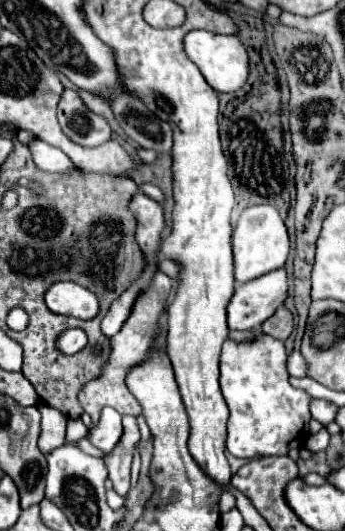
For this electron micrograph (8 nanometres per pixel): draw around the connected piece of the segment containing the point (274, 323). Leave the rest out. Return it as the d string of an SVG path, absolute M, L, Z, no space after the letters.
M278 307L278 311L270 319L266 319L266 323L262 323L262 333L286 341L292 333L292 313L286 311L286 307Z

